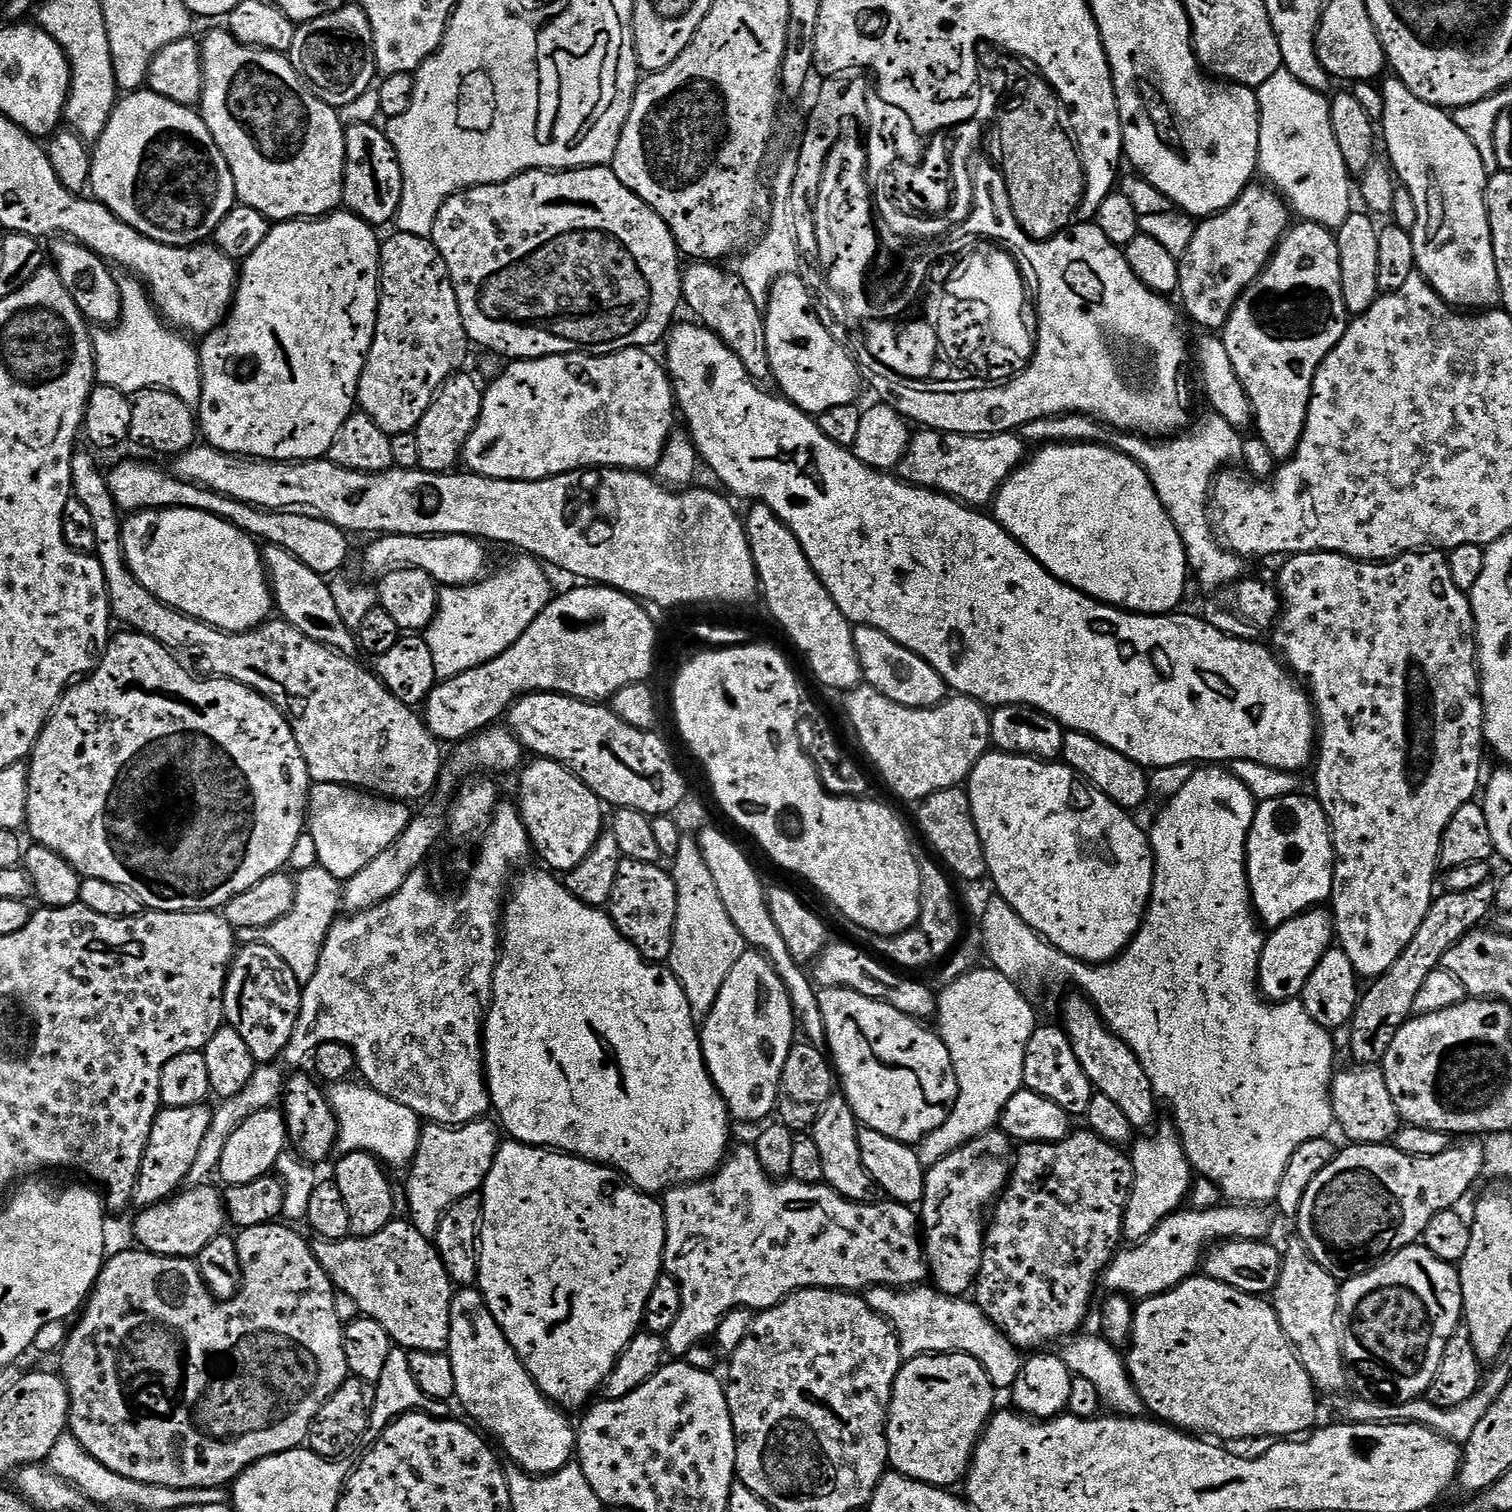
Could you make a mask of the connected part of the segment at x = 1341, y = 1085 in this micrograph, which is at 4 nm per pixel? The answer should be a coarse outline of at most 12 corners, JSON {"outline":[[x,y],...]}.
{"outline":[[1376,1066],[1337,1071],[1335,1123],[1358,1144],[1388,1144],[1402,1121]]}

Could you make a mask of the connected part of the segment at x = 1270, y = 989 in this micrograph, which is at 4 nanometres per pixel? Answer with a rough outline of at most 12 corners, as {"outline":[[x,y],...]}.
{"outline":[[1309,910],[1279,924],[1260,952],[1258,988],[1296,1000],[1334,944],[1334,920]]}

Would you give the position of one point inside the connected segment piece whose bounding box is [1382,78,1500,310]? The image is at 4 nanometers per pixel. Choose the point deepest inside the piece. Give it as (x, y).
(1442, 170)

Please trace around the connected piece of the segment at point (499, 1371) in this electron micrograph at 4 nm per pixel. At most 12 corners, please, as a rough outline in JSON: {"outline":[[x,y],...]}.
{"outline":[[484,1293],[453,1295],[455,1399],[519,1471],[570,1463],[577,1429]]}

